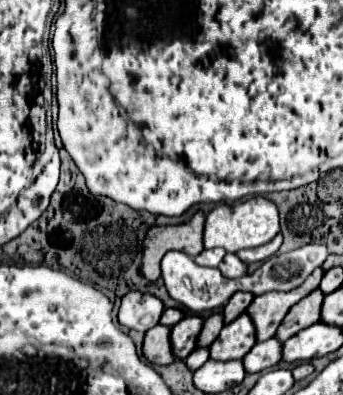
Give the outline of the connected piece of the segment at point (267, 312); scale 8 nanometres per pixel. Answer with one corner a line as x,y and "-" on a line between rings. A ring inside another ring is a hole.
316,268
302,286
290,290
290,292
266,292
262,296
256,296
254,302
248,308
248,314
254,320
256,326
256,338
258,342
264,342
268,338
272,338
280,326
280,322
284,320
284,314
296,304
300,302
304,296
308,296
312,290
316,290
320,286
324,270

